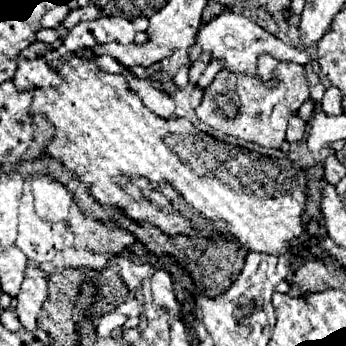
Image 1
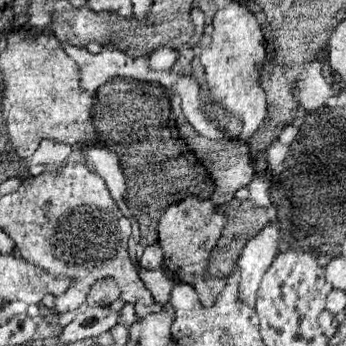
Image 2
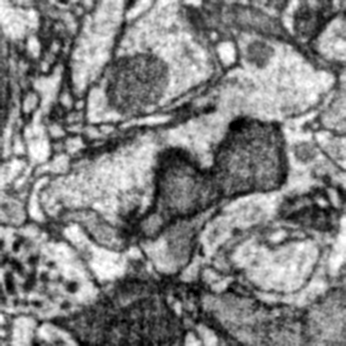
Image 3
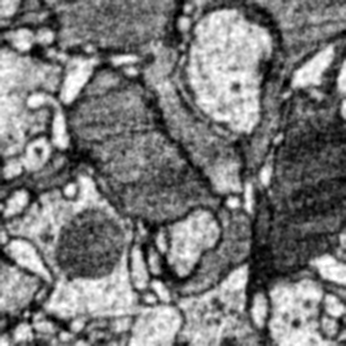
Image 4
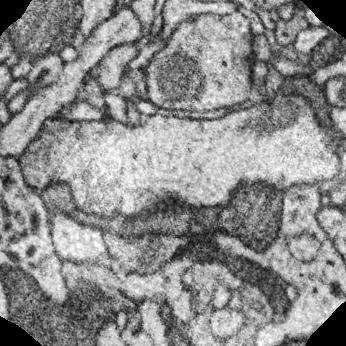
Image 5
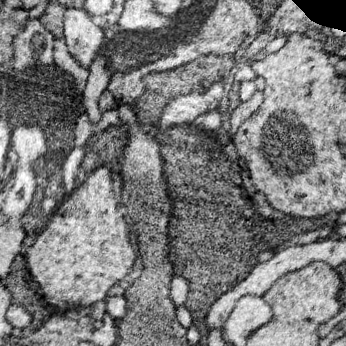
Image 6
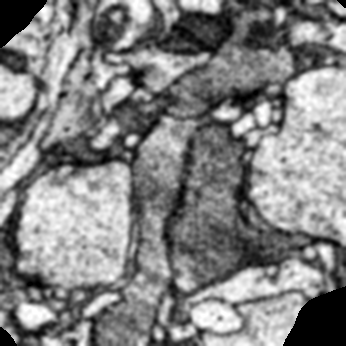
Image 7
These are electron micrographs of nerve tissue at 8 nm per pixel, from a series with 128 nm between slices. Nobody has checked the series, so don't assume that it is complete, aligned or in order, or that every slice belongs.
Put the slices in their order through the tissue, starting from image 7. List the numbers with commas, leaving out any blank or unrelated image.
7, 6, 4, 2, 3, 5, 1

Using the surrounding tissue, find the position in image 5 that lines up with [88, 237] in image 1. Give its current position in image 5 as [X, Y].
[133, 272]

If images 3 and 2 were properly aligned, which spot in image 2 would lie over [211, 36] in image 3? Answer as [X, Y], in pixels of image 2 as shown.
[45, 165]

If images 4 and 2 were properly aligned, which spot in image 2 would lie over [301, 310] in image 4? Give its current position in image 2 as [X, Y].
[293, 307]

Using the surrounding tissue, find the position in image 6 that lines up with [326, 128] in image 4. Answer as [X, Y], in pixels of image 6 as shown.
[17, 134]

